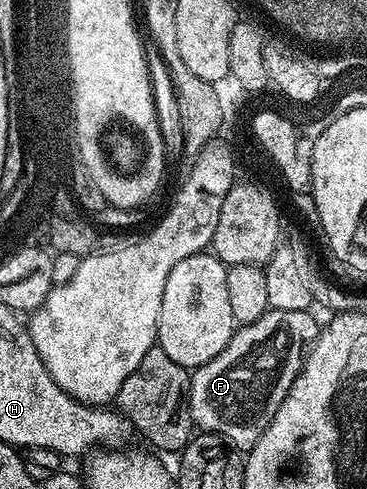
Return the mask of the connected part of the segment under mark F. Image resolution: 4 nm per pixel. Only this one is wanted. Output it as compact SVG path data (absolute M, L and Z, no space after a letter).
M270 309L259 320L234 329L231 340L215 360L196 367L189 379L189 411L194 427L207 434L226 438L235 449L252 450L271 424L279 404L291 392L305 355L317 341L319 322L308 309L279 311Z

